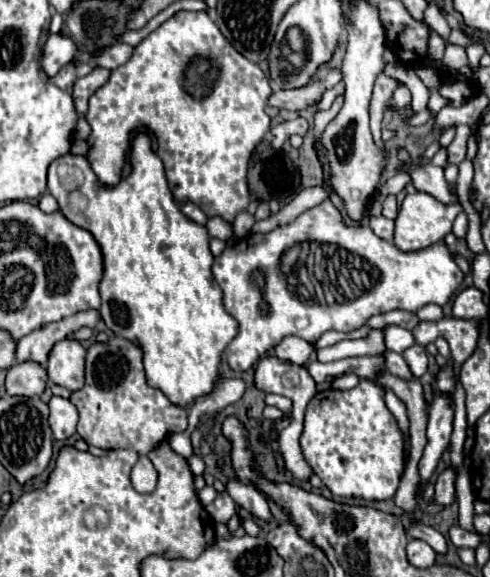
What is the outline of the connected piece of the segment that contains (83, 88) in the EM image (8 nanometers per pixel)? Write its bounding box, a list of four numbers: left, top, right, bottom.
[72,66,110,116]

